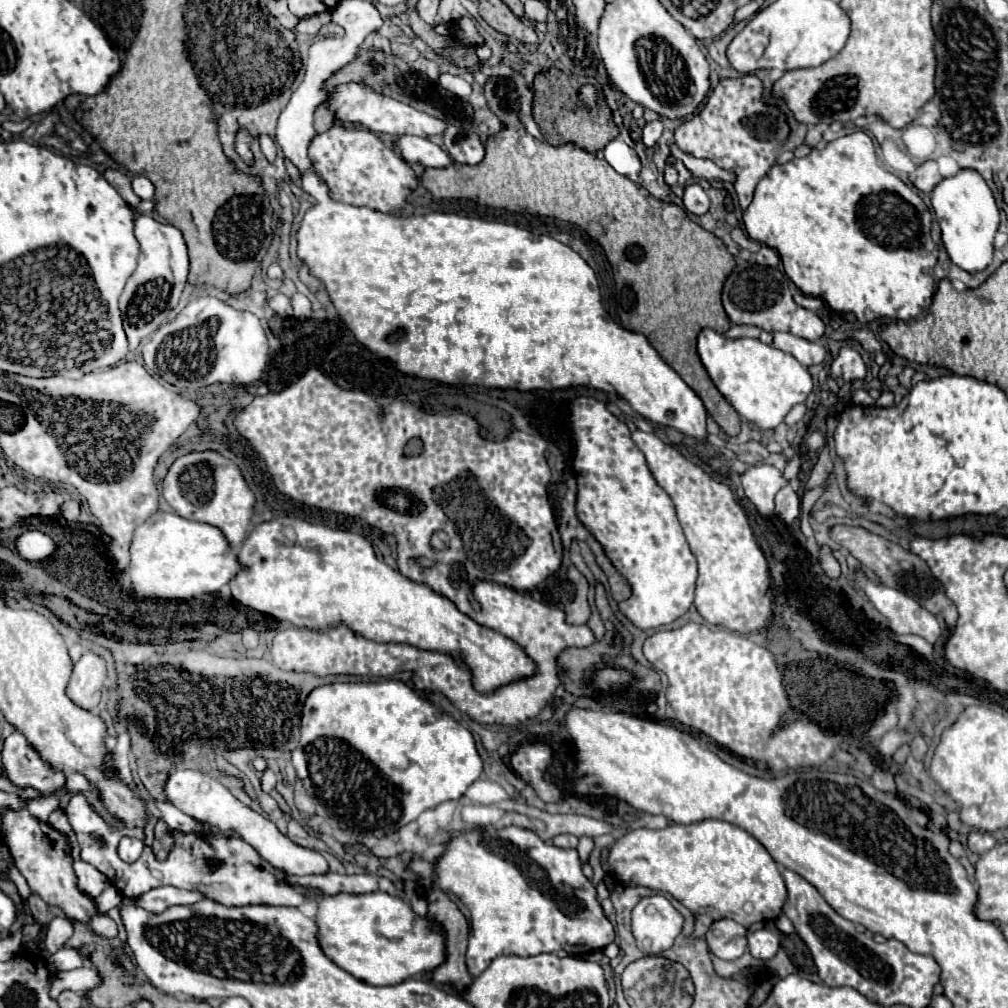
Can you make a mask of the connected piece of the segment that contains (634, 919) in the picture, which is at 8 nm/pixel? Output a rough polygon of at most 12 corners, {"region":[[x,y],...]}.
{"region":[[663,895],[643,897],[631,911],[637,947],[671,949],[681,913]]}

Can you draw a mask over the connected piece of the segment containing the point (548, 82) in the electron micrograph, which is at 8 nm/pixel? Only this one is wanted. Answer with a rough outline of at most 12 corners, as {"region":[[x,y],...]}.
{"region":[[569,77],[533,81],[533,117],[551,145],[597,153],[619,135],[611,111],[587,111]]}

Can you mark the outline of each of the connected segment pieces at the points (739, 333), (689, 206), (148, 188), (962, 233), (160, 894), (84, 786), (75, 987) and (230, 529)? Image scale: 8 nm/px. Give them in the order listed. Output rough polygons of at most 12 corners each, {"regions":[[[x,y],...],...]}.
{"regions":[[[731,325],[725,335],[737,337],[759,337],[761,329],[753,325]],[[699,183],[685,187],[687,213],[705,215],[711,199]],[[133,177],[133,191],[141,199],[151,199],[155,187],[147,177]],[[961,169],[931,191],[951,261],[993,259],[999,209],[981,173]],[[157,887],[137,903],[157,915],[169,907],[193,905],[207,897],[199,891]],[[75,771],[67,773],[61,793],[83,793],[93,789],[93,785]],[[91,963],[59,971],[51,995],[63,989],[87,993],[99,987],[101,975]],[[217,451],[175,459],[163,497],[177,515],[245,539],[255,495]]]}

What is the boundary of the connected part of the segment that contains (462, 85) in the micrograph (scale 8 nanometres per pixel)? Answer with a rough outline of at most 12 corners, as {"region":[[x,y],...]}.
{"region":[[451,73],[439,75],[439,85],[459,97],[471,95],[471,85]]}

